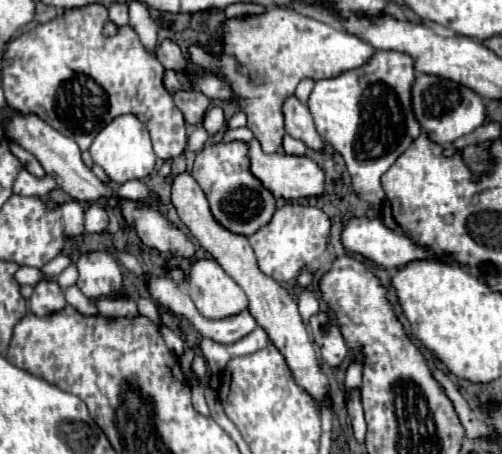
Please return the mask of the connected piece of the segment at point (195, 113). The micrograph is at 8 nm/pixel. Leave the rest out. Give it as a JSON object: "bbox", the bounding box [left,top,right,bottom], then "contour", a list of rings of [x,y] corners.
{"bbox":[173,89,211,125],"contour":[[[195,89],[175,91],[173,101],[179,107],[179,111],[183,113],[185,123],[189,123],[189,125],[201,123],[207,109],[209,109],[209,105],[211,105],[211,99],[205,97],[201,91],[195,91]]]}

